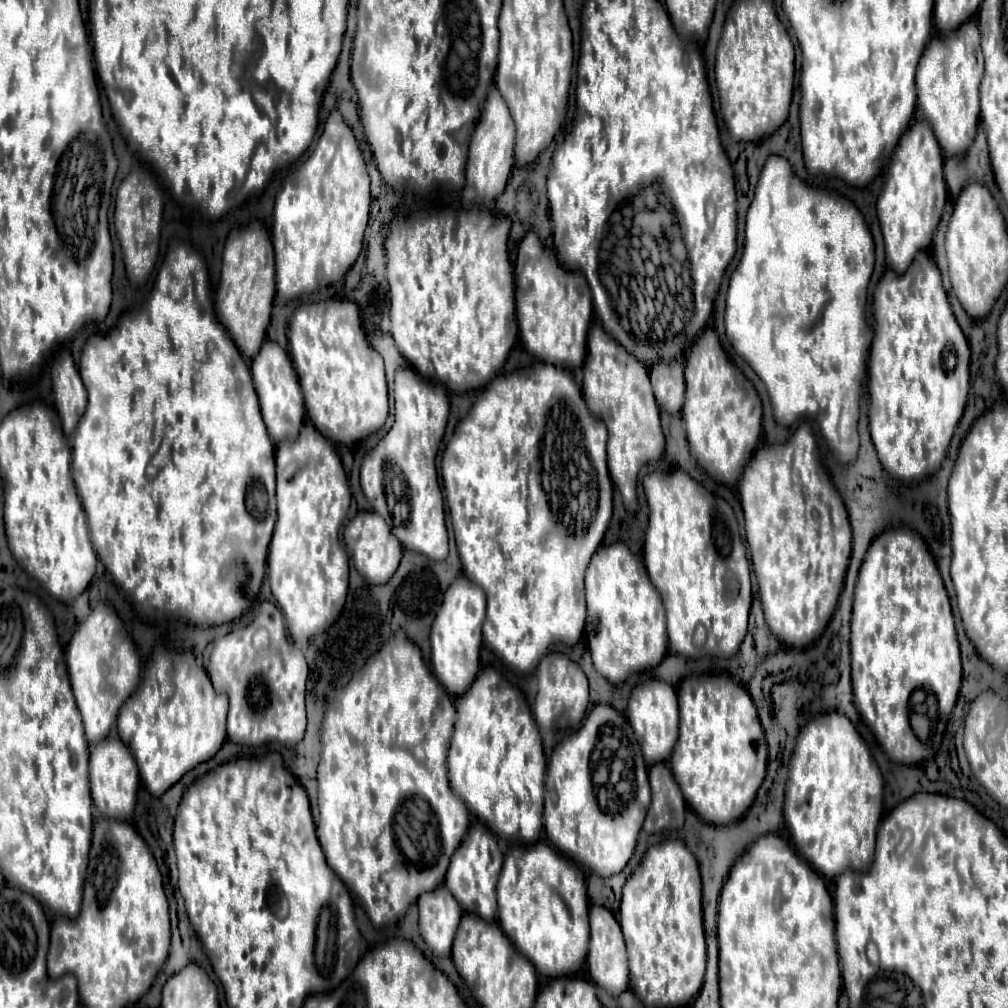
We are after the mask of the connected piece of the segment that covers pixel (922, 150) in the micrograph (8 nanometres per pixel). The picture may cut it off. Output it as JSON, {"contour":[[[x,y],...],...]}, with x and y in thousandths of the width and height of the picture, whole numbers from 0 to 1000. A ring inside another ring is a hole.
{"contour":[[[906,121],[898,129],[894,141],[890,143],[890,149],[886,151],[882,175],[870,198],[870,214],[878,236],[880,264],[884,268],[896,272],[908,252],[924,242],[938,200],[939,183],[936,177],[934,145],[930,145],[930,137],[926,137],[926,129],[922,129],[918,121]]]}

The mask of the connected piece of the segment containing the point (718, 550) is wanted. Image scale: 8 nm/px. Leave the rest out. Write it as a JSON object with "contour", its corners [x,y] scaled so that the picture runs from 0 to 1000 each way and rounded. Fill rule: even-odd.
{"contour":[[[668,462],[666,466],[646,468],[638,476],[638,486],[644,502],[638,556],[662,607],[664,645],[684,653],[691,653],[691,647],[703,647],[707,651],[727,651],[741,627],[741,613],[745,605],[743,558],[733,532],[733,520],[727,504],[723,502],[723,498],[697,484],[674,462]],[[691,619],[697,619],[701,625],[701,637],[697,641],[688,639],[688,627]]]}

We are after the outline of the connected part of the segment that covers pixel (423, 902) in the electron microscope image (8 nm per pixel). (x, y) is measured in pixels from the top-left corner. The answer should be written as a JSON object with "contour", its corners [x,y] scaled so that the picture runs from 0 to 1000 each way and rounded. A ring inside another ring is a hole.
{"contour":[[[441,877],[434,879],[434,883],[428,883],[426,887],[418,887],[418,891],[416,891],[416,923],[430,946],[434,946],[434,948],[445,946],[455,913],[457,913],[457,899],[453,899],[453,893],[449,891],[449,887],[445,887],[445,883],[441,883]]]}

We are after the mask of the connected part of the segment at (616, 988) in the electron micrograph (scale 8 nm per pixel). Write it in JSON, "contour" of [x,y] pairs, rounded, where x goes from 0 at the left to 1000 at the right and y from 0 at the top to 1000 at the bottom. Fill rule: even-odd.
{"contour":[[[586,899],[584,903],[584,915],[586,915],[586,933],[584,933],[584,966],[586,970],[600,980],[604,986],[612,988],[624,978],[624,960],[622,960],[622,942],[620,933],[616,927],[616,919],[606,903],[600,899]]]}

